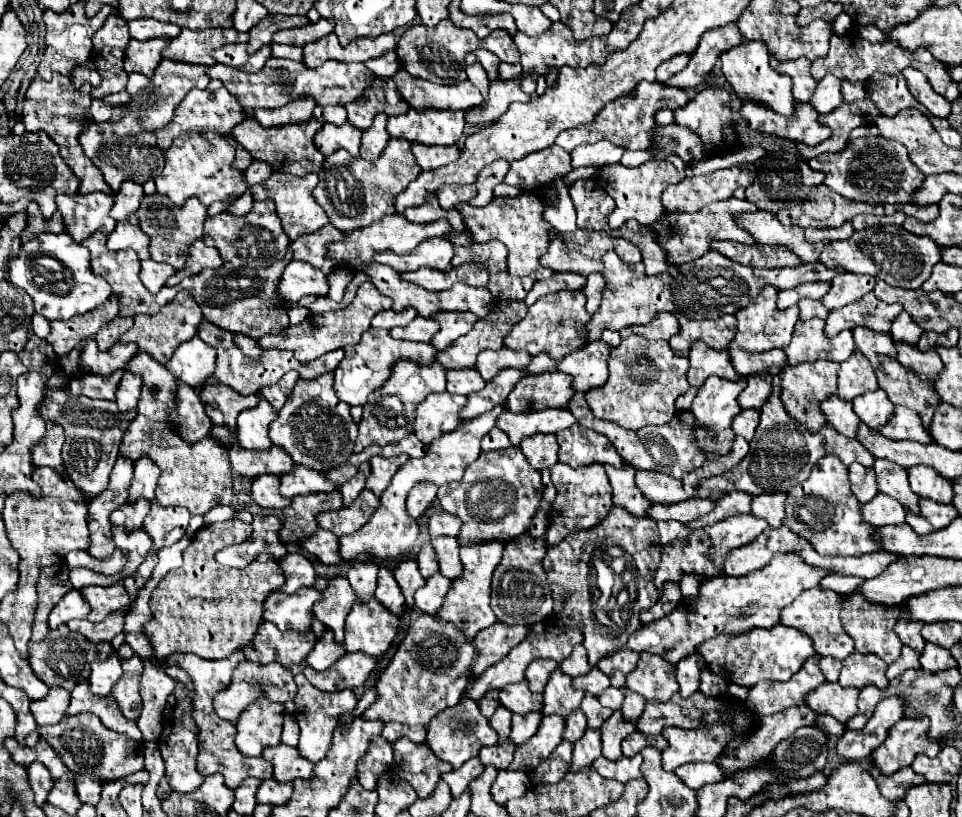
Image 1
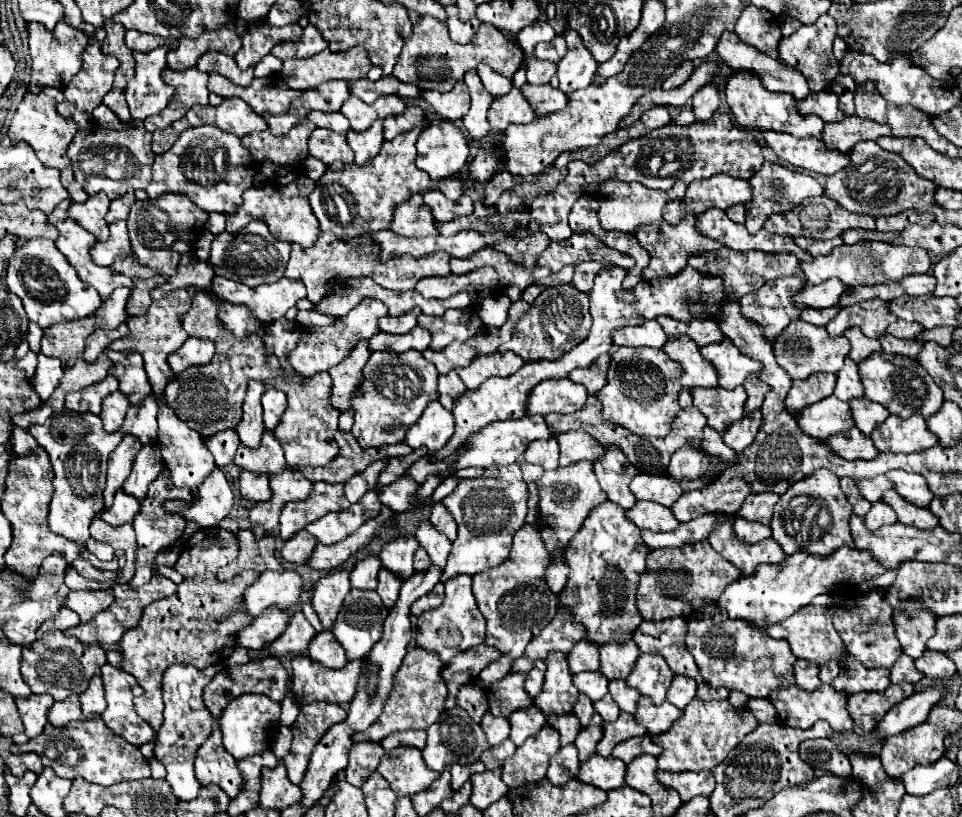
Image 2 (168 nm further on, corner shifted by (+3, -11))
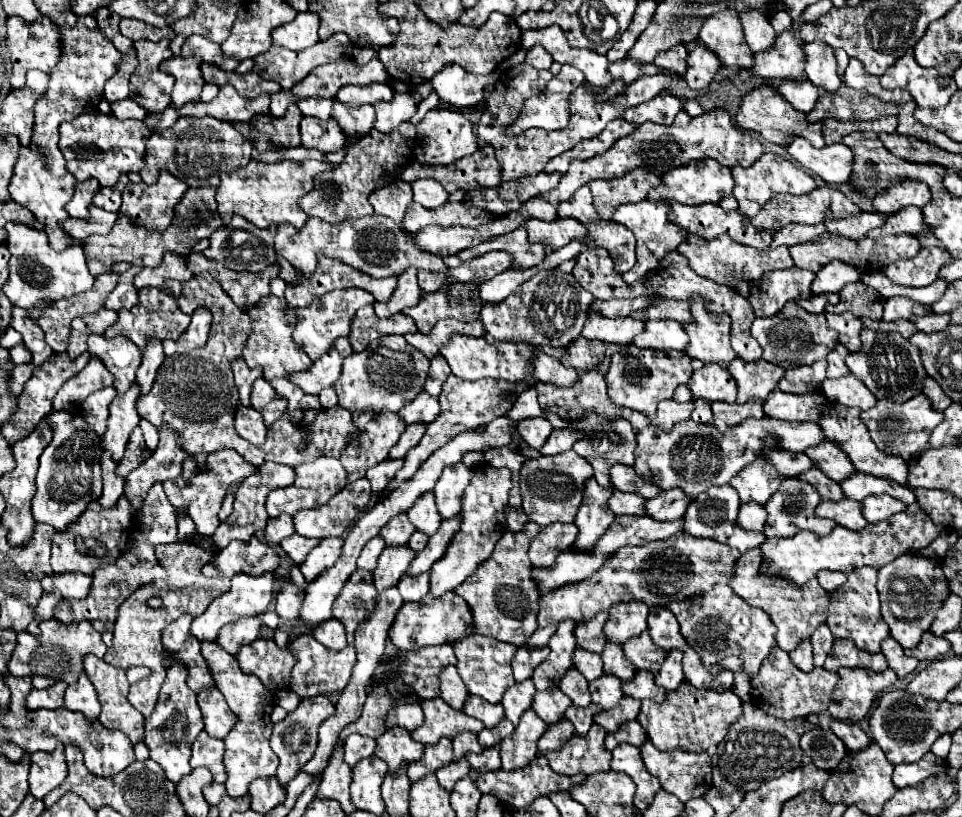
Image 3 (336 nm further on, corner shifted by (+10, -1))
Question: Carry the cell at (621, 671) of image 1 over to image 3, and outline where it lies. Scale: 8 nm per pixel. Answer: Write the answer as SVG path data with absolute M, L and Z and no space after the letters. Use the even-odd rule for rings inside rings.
M631 601L631 603L619 603L609 609L609 619L605 623L603 635L609 643L623 645L631 637L637 637L647 629L647 605Z

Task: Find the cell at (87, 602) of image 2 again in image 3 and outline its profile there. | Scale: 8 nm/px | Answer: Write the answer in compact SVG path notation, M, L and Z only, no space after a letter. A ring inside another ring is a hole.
M63 573L63 575L47 575L41 581L43 589L53 593L59 591L63 599L83 599L91 591L91 575L83 573Z

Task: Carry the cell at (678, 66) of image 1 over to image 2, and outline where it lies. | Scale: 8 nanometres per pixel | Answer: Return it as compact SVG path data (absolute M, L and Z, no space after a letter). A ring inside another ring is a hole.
M690 63L688 67L684 65L680 71L672 73L672 75L662 83L662 89L674 89L674 87L678 87L678 85L686 83L686 79L692 75L692 71L694 71L694 65L692 65L692 63Z

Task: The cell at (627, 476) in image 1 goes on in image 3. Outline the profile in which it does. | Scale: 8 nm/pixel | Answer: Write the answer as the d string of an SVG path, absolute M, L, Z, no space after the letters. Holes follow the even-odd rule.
M589 413L585 415L581 421L575 423L577 427L581 427L587 435L583 439L579 439L573 449L583 455L591 467L595 469L595 479L599 485L603 487L611 487L611 479L609 479L609 469L615 463L635 463L635 429L629 425L627 419L609 419L605 415L597 415L597 413ZM599 445L609 445L607 451L599 451Z

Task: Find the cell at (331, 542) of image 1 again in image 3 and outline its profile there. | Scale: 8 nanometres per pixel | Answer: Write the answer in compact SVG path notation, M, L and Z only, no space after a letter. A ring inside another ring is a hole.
M285 513L281 517L269 519L267 527L265 527L265 539L273 545L279 545L283 539L291 537L295 533L295 525L293 525L293 517L287 517Z

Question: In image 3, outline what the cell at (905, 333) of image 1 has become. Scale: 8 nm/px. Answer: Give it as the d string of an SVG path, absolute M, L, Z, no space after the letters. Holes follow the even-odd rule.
M891 297L885 303L883 321L897 321L897 319L911 319L913 315L927 315L929 307L907 297Z

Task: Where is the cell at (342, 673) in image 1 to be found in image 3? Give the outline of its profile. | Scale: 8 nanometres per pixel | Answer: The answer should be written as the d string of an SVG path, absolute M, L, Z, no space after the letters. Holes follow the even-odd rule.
M301 635L289 643L291 655L295 655L297 663L291 671L291 691L301 697L315 697L315 695L329 695L339 693L345 689L347 681L351 679L351 671L355 667L355 647L347 645L343 651L331 651L317 643L311 635Z

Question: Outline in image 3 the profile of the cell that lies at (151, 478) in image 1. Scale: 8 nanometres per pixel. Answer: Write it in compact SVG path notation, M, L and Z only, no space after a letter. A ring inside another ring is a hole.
M137 427L133 433L131 433L131 437L129 437L129 443L127 443L127 449L125 449L125 455L123 455L123 459L117 463L117 475L119 477L127 477L127 473L131 473L133 469L137 469L141 463L143 463L143 459L147 457L147 449L145 449L145 441L143 441L143 433L141 433L141 429Z

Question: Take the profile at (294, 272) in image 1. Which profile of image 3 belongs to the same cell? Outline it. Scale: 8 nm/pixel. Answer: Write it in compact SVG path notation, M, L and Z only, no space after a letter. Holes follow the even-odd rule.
M191 253L187 261L189 261L187 267L193 273L209 271L219 281L221 289L243 311L253 309L253 305L257 305L257 301L261 301L263 297L271 295L271 287L269 285L271 285L271 281L275 277L279 277L279 271L281 271L281 267L277 263L273 263L261 273L235 273L235 271L225 269L219 261L207 259L203 253Z

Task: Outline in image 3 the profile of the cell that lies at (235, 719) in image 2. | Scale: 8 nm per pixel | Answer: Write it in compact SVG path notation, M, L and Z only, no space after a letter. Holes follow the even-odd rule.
M205 689L197 695L199 707L205 719L205 731L209 737L215 739L225 739L225 735L235 727L235 713L227 709L227 703L219 689Z

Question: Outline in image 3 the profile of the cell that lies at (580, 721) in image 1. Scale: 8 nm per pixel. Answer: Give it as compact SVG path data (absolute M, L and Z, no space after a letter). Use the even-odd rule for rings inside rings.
M553 689L551 693L537 693L533 699L531 709L547 723L547 725L555 725L559 721L563 721L565 711L571 707L571 699L561 693L561 689Z

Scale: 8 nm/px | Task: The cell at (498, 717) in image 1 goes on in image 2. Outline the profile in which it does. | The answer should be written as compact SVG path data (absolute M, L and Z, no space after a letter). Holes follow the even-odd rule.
M492 713L484 715L484 719L480 721L480 727L484 729L490 745L498 745L504 739L508 739L508 735L510 735L510 723L508 723L508 719L506 717L496 717Z

